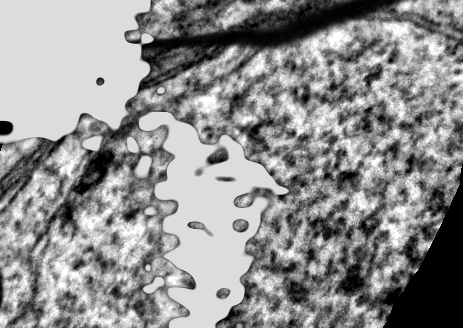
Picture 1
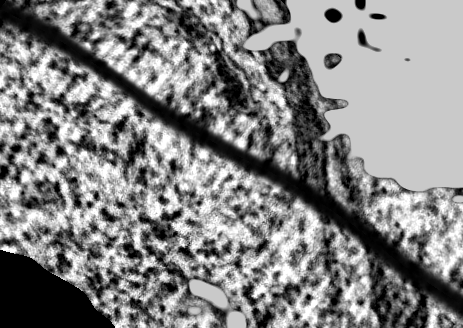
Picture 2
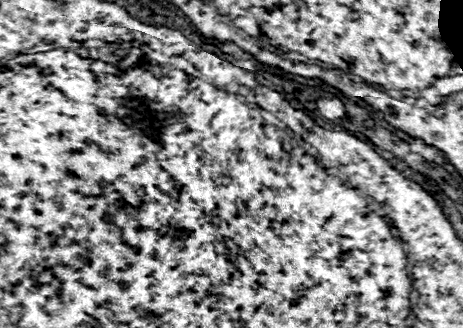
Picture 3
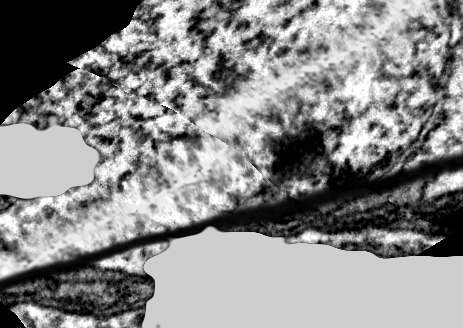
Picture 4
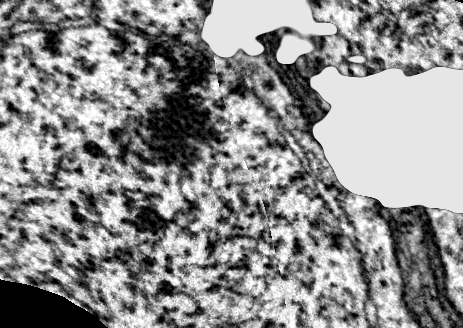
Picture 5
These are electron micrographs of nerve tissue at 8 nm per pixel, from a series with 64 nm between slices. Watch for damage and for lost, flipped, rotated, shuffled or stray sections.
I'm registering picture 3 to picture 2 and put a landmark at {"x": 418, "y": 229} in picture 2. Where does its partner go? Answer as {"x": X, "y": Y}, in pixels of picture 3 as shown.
{"x": 358, "y": 35}

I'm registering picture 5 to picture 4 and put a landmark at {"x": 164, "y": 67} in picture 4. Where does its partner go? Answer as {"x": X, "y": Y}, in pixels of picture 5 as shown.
{"x": 157, "y": 280}

